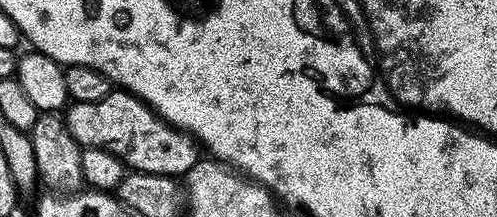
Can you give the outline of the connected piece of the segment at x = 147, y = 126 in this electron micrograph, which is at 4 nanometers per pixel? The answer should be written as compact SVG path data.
M111 90L100 100L72 103L66 109L65 119L69 134L77 138L83 149L105 150L121 158L131 172L185 178L201 159L200 145L188 133L172 128L144 100L138 100L129 92Z

